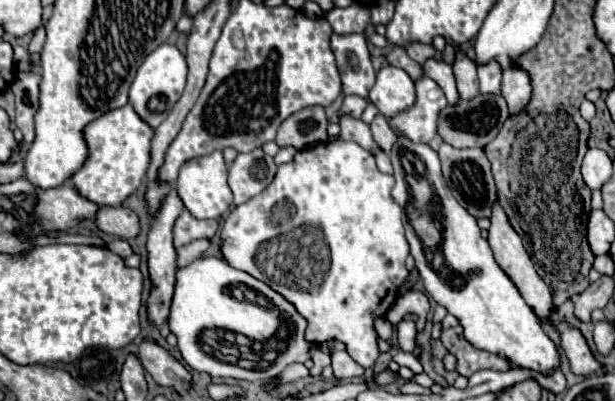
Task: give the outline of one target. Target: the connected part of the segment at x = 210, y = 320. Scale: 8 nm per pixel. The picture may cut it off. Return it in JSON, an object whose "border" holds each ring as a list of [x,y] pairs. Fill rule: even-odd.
{"border":[[[199,257],[187,267],[177,269],[169,329],[179,341],[179,351],[185,363],[195,371],[205,371],[211,377],[233,377],[243,381],[271,379],[279,375],[289,363],[305,363],[311,357],[311,345],[303,341],[305,325],[305,319],[289,301],[249,273],[233,269],[223,259]],[[233,285],[251,287],[267,299],[267,307],[261,307],[259,303],[239,303],[231,295]],[[283,323],[293,325],[291,339],[279,349],[271,349],[271,341],[267,339],[275,337]]]}

